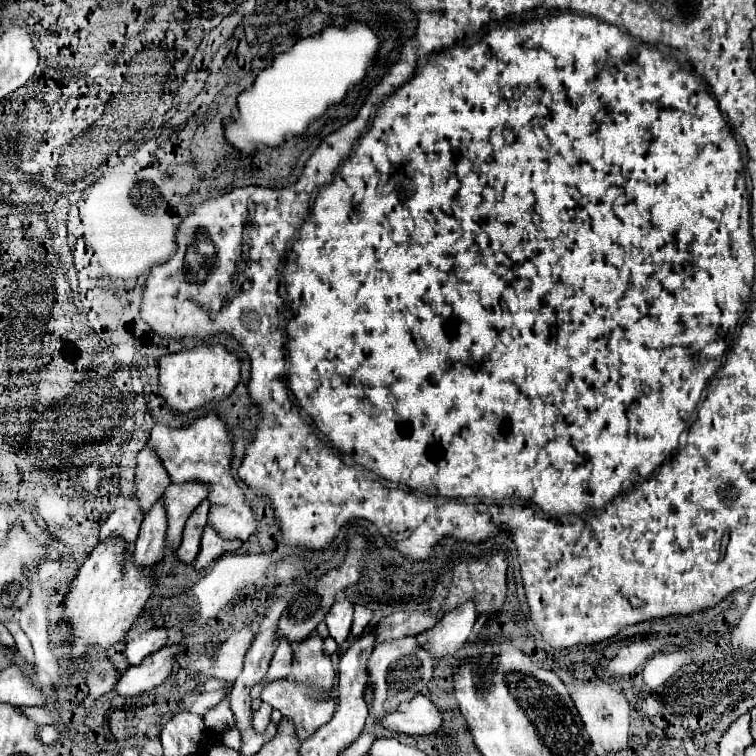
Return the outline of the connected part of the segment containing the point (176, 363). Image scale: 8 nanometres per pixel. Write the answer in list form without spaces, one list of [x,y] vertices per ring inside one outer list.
[[[225,345],[181,349],[159,359],[159,393],[175,411],[193,411],[227,397],[241,379],[241,359]]]

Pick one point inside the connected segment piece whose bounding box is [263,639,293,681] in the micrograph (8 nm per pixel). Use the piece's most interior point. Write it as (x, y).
(280, 666)

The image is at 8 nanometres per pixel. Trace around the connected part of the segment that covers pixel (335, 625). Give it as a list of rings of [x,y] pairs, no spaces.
[[[347,599],[335,601],[327,613],[327,619],[325,619],[325,623],[329,627],[329,635],[337,643],[343,643],[349,637],[351,621],[353,621],[353,603]]]

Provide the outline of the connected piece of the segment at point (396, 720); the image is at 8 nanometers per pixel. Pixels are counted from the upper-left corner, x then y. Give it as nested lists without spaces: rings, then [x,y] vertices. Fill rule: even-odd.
[[[419,693],[409,703],[399,705],[395,713],[389,713],[381,725],[395,733],[427,735],[435,733],[441,727],[441,723],[443,723],[441,711],[435,707],[435,703],[429,697]]]

